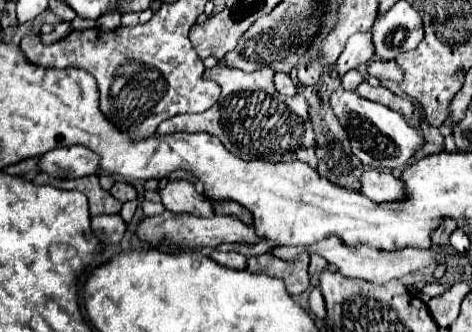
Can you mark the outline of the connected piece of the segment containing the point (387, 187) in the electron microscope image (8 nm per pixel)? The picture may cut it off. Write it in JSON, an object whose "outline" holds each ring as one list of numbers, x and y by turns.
{"outline":[[366,170,360,178,362,194,368,196,372,202,402,202,406,196,406,184,400,178,394,178,390,172,380,170]]}

